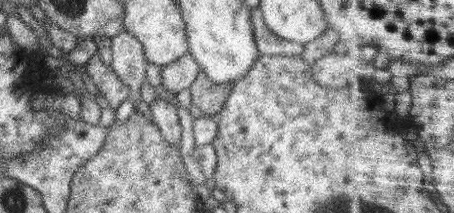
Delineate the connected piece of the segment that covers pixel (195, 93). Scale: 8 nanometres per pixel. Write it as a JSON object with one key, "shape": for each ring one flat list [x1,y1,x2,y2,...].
{"shape":[[201,71,190,87,191,103,199,107,204,114,214,117,218,111,222,111,232,86,233,82,214,83]]}

